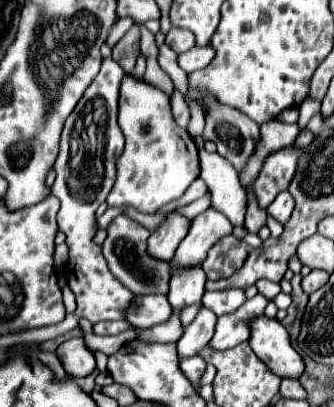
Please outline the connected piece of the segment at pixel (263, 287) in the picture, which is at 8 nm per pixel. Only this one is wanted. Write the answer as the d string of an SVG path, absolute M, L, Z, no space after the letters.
M266 279L258 281L256 287L258 287L258 293L260 293L260 295L266 295L268 301L272 301L274 295L280 293L280 285L278 285L278 283L272 283L272 281L266 281Z

